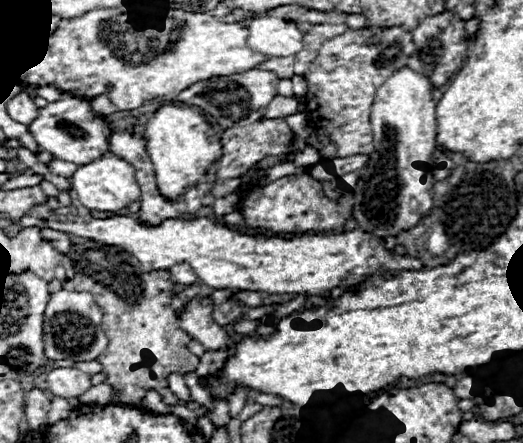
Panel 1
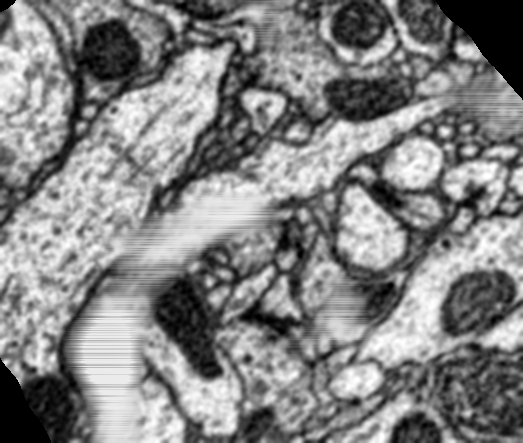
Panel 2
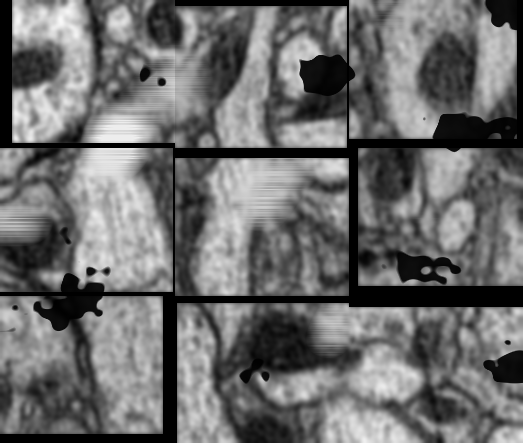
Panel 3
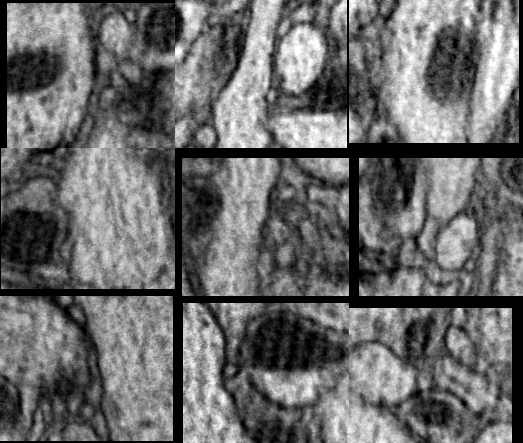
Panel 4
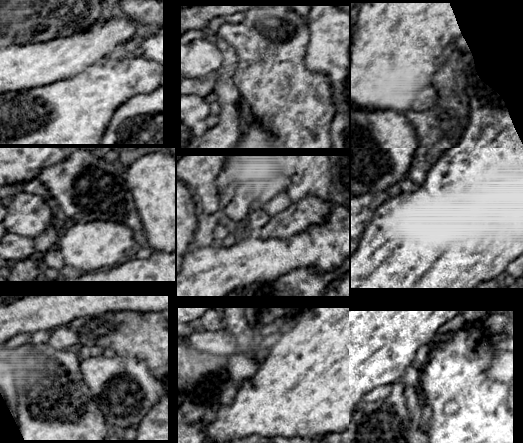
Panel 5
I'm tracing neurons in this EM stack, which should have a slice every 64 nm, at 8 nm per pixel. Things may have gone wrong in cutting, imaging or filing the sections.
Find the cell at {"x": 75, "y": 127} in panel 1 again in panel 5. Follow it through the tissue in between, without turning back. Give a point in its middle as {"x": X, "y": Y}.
{"x": 28, "y": 215}

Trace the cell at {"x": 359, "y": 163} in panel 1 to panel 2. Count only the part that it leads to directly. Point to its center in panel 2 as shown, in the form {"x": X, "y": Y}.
{"x": 247, "y": 294}

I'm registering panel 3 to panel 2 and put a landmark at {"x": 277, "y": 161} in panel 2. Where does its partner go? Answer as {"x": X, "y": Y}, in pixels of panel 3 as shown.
{"x": 221, "y": 184}

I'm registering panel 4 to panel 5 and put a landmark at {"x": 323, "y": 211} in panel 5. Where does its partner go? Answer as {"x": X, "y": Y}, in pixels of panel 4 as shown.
{"x": 258, "y": 291}

